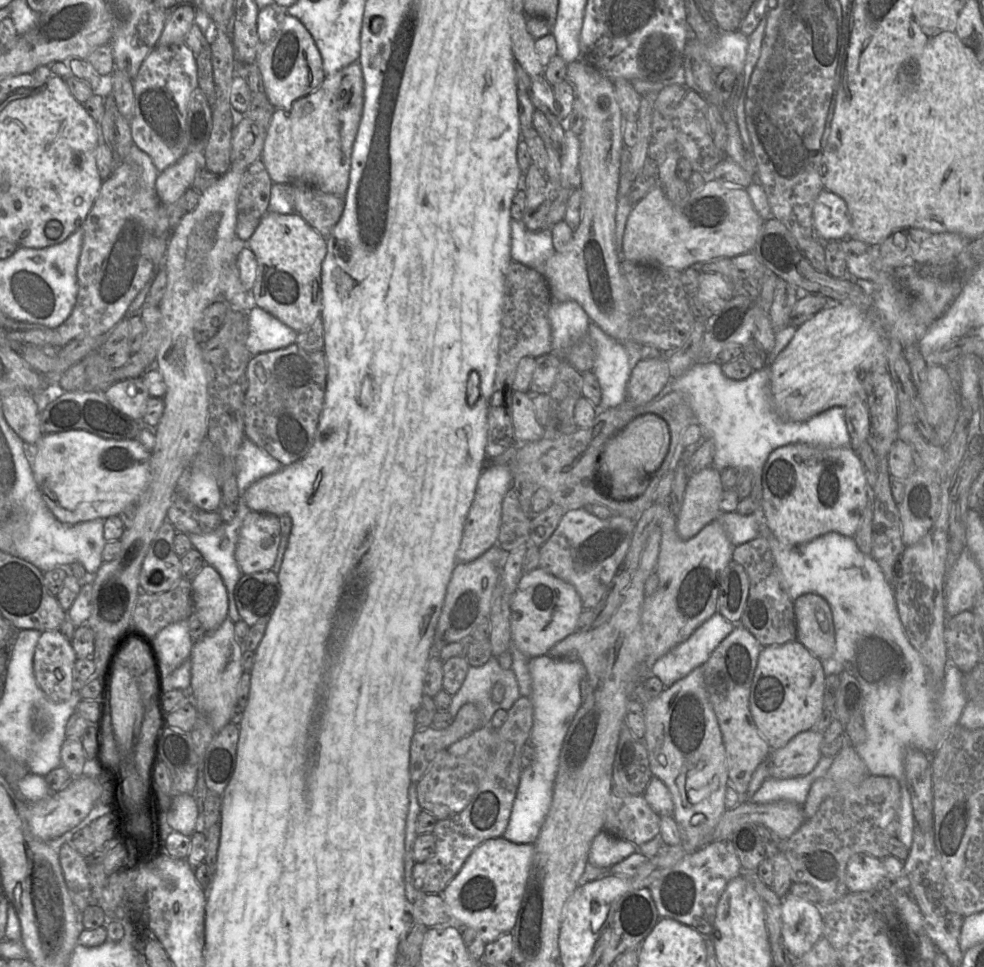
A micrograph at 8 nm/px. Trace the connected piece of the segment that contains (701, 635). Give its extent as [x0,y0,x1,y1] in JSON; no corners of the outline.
[651,611,733,688]

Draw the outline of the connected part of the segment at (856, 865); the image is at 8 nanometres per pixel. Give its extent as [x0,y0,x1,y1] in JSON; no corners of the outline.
[845,853,888,892]

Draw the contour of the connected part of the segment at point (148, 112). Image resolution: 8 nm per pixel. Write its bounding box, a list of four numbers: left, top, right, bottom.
[130,42,198,173]

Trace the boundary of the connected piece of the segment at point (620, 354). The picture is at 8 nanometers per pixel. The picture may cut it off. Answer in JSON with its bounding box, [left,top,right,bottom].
[587,322,631,410]

